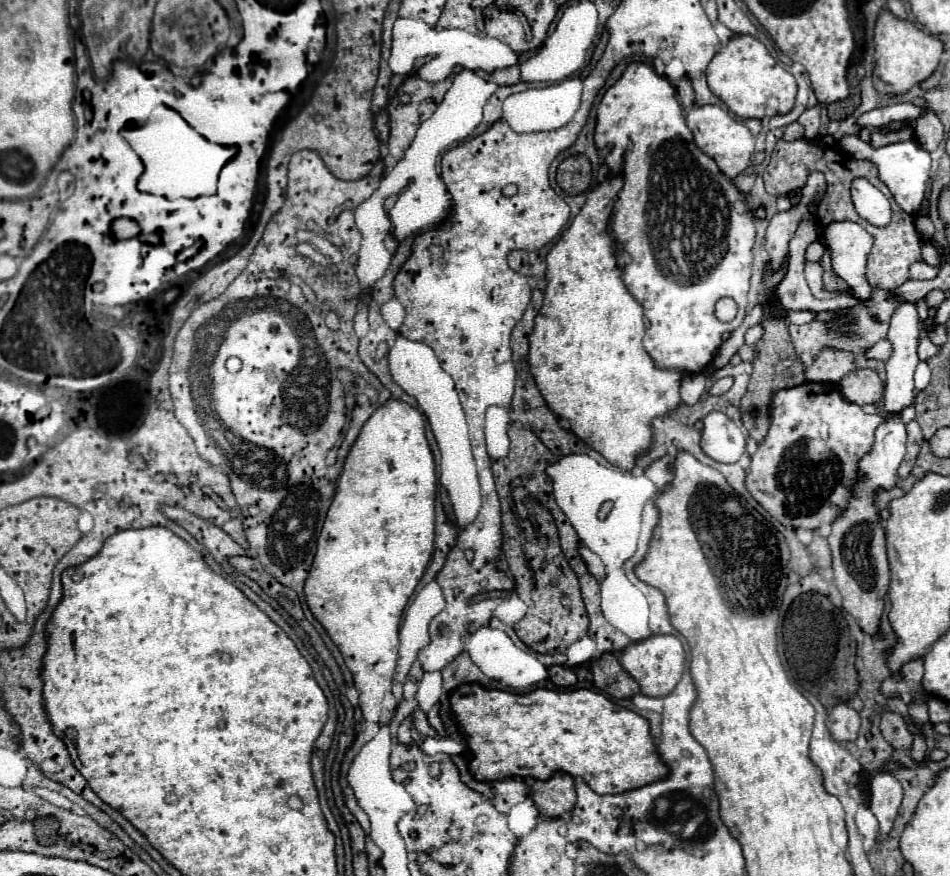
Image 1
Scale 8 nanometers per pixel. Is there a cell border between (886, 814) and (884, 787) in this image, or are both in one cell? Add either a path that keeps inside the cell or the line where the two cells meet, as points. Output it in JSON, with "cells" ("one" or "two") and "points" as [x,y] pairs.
{"cells":"one","points":[[885,801]]}

